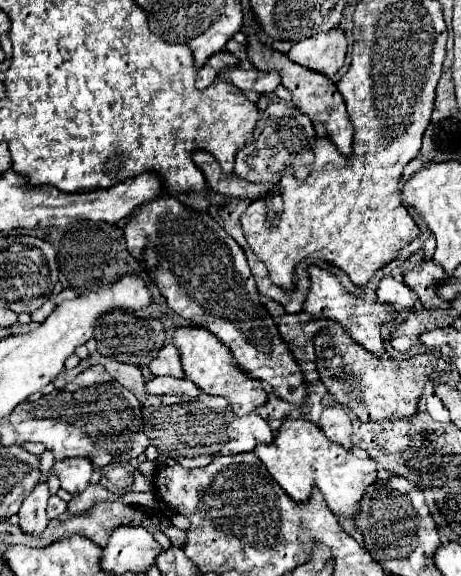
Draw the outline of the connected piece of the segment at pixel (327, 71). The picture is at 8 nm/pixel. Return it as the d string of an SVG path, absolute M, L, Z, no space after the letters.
M336 27L328 33L320 33L316 37L294 43L288 51L288 59L326 77L334 77L338 69L344 65L346 49L346 35L342 29Z

